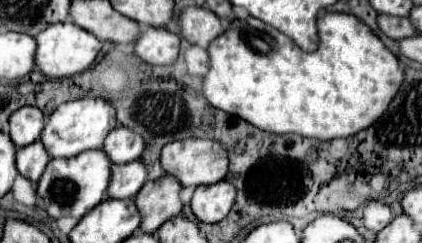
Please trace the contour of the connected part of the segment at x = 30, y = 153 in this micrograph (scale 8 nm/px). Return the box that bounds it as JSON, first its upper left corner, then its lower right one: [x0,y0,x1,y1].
[16,141,49,183]

